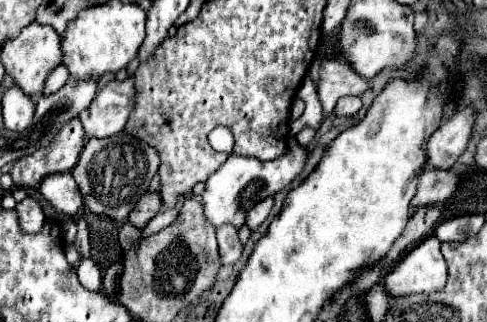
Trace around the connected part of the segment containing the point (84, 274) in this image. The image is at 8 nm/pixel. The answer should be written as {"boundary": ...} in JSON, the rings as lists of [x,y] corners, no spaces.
{"boundary":[[[82,259],[78,269],[78,279],[80,283],[90,291],[99,291],[102,286],[102,271],[96,267],[96,263],[92,259]]]}

